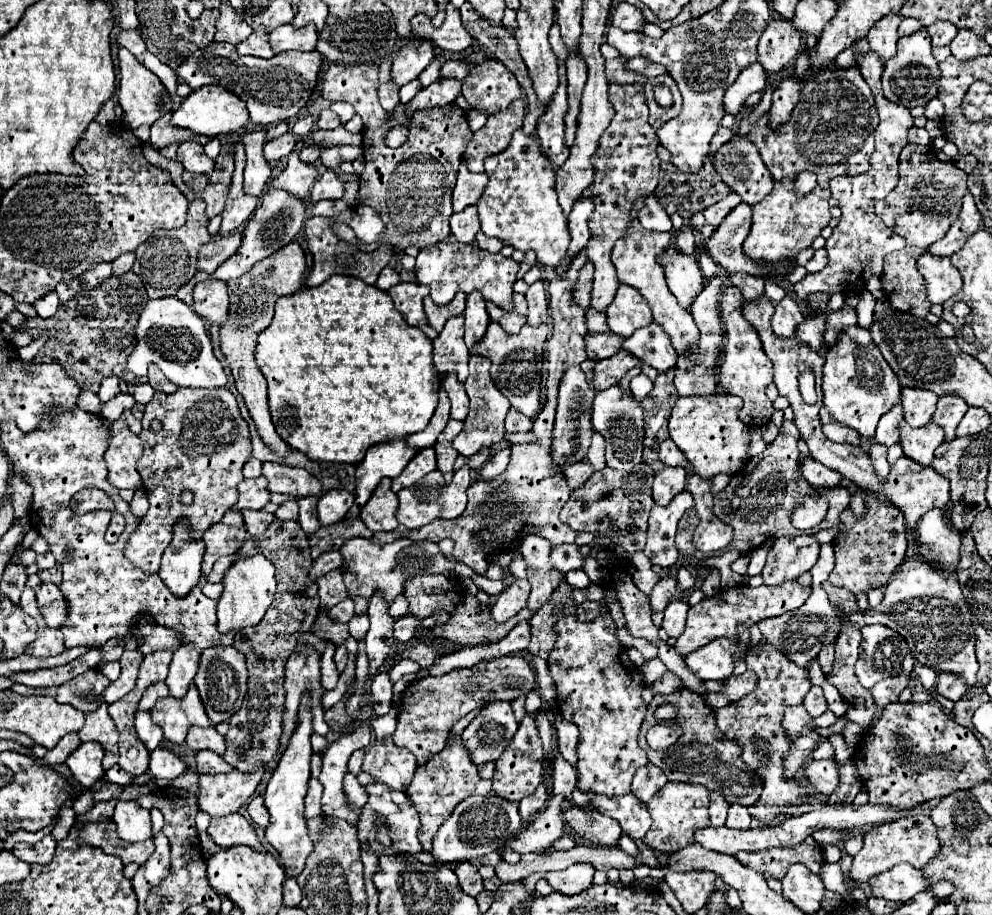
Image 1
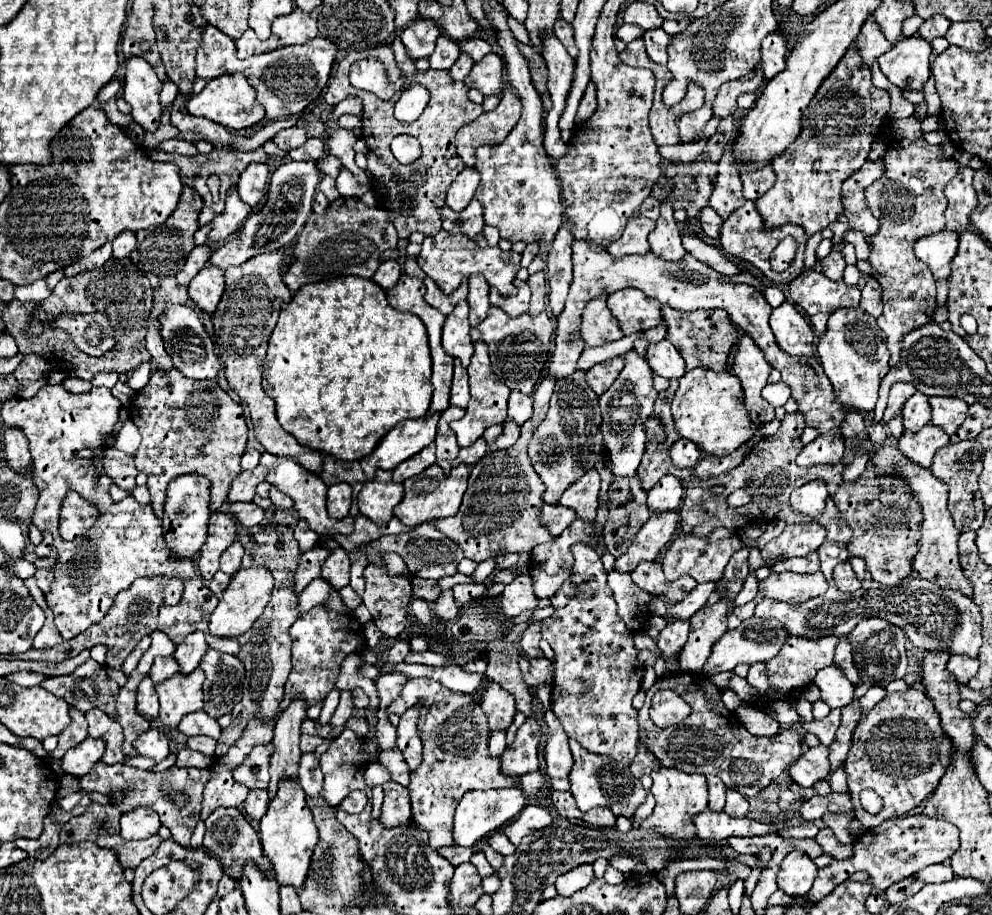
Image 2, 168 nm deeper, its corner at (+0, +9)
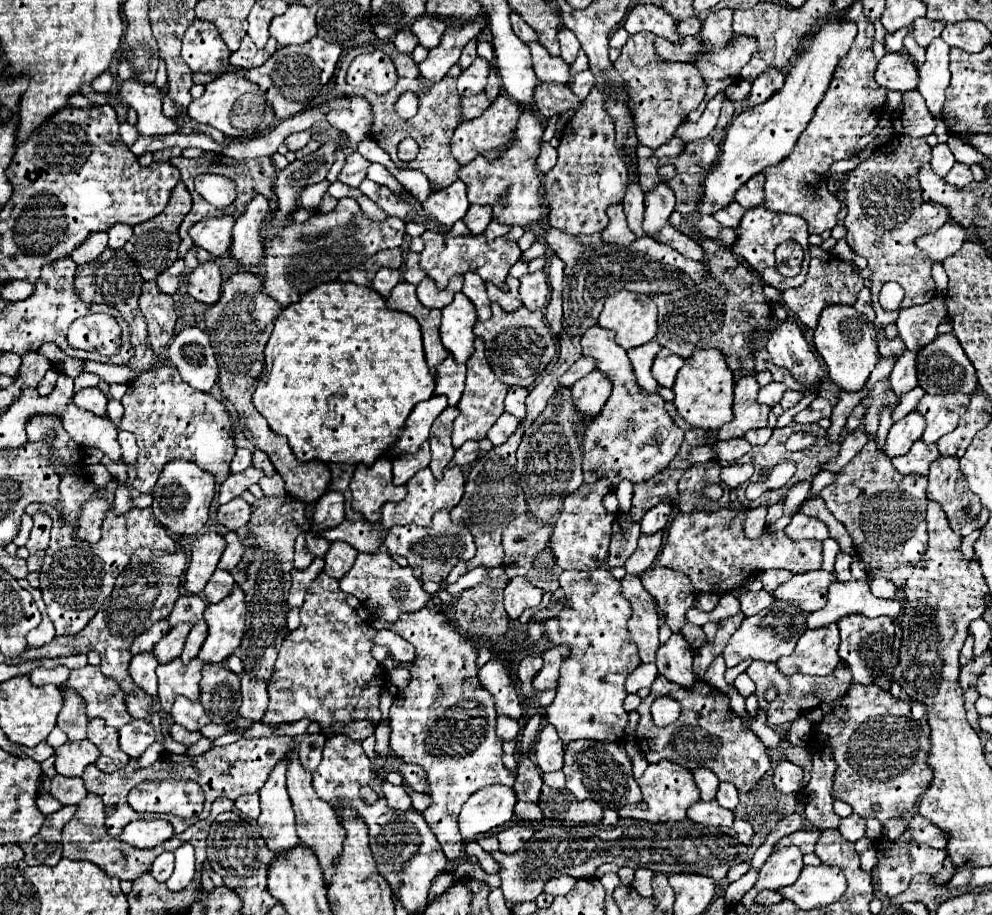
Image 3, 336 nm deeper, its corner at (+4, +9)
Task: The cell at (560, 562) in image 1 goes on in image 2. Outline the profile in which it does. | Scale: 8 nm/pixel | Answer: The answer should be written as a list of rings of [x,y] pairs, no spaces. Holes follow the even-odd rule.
[[[583,543],[573,545],[571,551],[575,557],[571,583],[581,587],[593,581],[593,593],[575,593],[565,607],[555,609],[555,613],[543,621],[541,635],[555,651],[551,711],[561,721],[567,737],[575,739],[581,747],[629,765],[639,743],[637,711],[631,699],[641,689],[645,665],[637,657],[633,633],[617,615],[601,557]]]

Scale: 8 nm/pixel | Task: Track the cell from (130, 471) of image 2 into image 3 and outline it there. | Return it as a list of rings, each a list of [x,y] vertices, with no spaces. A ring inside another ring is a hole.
[[[117,479],[117,489],[115,489],[115,501],[113,501],[113,507],[115,507],[115,513],[125,513],[127,509],[131,509],[131,493],[129,493],[129,483],[121,483]]]

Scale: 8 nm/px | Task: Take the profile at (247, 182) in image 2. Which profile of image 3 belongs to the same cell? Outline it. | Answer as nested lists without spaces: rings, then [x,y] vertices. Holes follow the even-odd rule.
[[[253,193],[253,199],[245,205],[245,211],[237,217],[233,227],[231,253],[239,265],[259,265],[263,257],[263,221],[269,215],[269,201],[261,193]]]

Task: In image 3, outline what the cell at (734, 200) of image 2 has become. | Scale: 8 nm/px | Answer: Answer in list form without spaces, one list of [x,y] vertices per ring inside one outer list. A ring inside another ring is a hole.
[[[733,201],[733,203],[729,203],[725,209],[719,209],[719,211],[717,211],[717,213],[713,213],[713,215],[715,215],[715,217],[717,217],[725,227],[735,229],[735,227],[739,225],[739,221],[741,221],[741,217],[743,217],[743,213],[745,213],[745,209]]]

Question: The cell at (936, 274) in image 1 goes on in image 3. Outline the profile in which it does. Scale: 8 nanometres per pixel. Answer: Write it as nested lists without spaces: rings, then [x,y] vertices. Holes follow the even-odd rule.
[[[945,223],[935,233],[919,237],[915,245],[925,251],[933,263],[943,263],[947,257],[961,249],[965,237],[967,233],[959,223]]]

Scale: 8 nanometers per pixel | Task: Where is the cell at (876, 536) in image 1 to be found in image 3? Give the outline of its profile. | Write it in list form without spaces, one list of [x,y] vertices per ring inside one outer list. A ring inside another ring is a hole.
[[[871,439],[859,455],[839,471],[837,479],[821,491],[821,497],[833,517],[837,517],[853,537],[855,551],[867,565],[867,575],[883,575],[897,587],[903,587],[913,565],[921,561],[927,549],[925,489],[927,477],[901,475],[891,465],[889,455],[883,449],[877,449],[875,439]]]

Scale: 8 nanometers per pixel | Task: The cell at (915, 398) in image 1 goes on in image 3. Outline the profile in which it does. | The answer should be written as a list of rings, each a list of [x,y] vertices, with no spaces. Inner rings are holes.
[[[911,411],[907,417],[893,423],[883,449],[887,451],[889,457],[903,455],[923,435],[923,429],[925,429],[925,419],[917,411]]]

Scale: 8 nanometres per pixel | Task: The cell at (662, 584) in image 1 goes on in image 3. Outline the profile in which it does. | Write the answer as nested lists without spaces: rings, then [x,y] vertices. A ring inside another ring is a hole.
[[[719,509],[717,513],[695,511],[677,515],[667,531],[665,545],[659,555],[659,565],[681,571],[689,577],[699,593],[729,593],[733,587],[745,585],[747,577],[765,569],[789,569],[805,573],[821,569],[821,543],[819,541],[791,541],[783,531],[763,533],[759,539],[747,539],[743,533],[745,511]]]

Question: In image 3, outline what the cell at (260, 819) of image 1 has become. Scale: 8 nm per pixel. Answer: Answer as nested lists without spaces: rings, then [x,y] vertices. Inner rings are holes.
[[[241,795],[239,799],[235,799],[235,807],[239,813],[251,819],[259,817],[259,797],[257,795]]]

